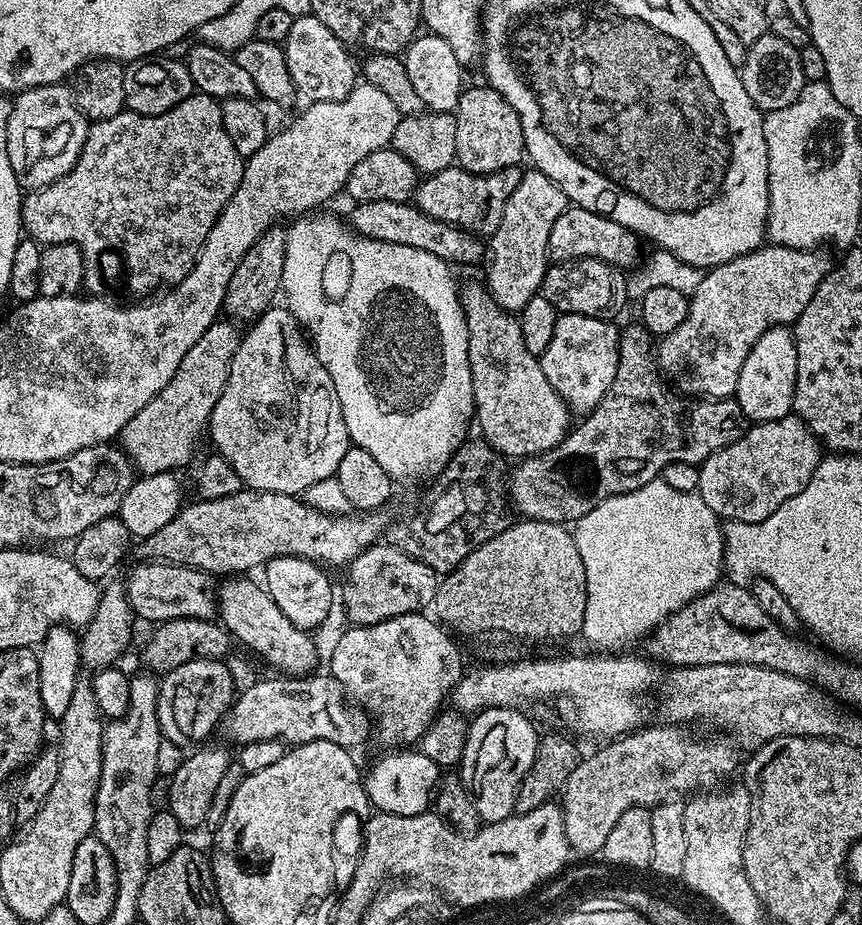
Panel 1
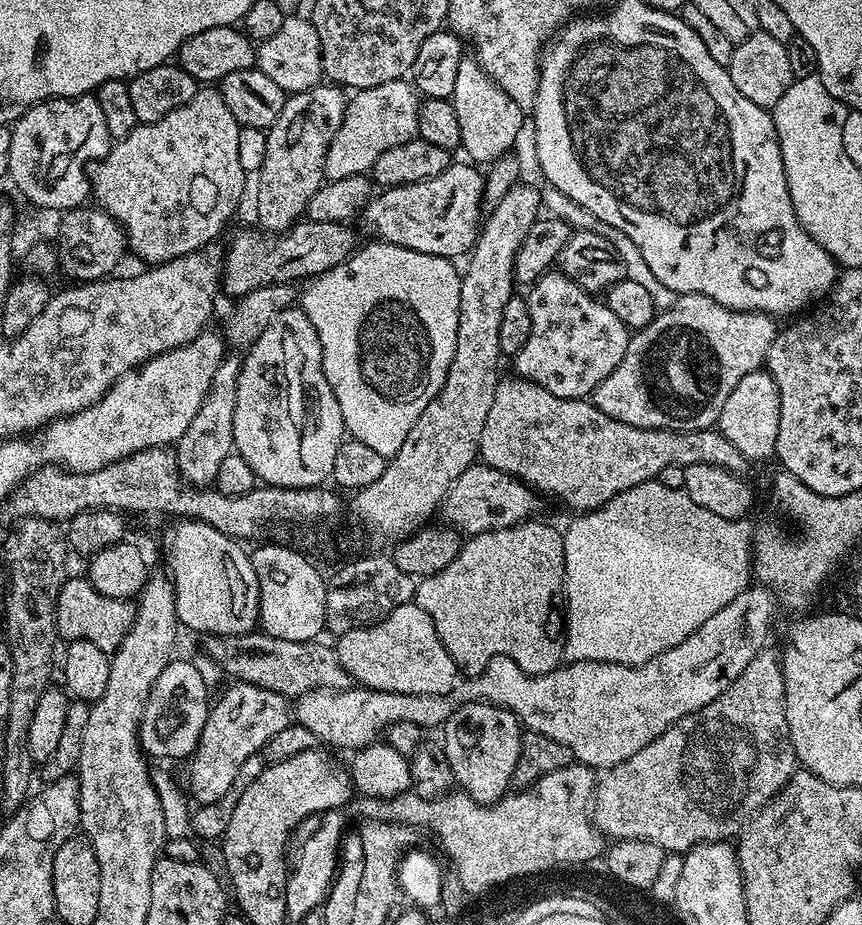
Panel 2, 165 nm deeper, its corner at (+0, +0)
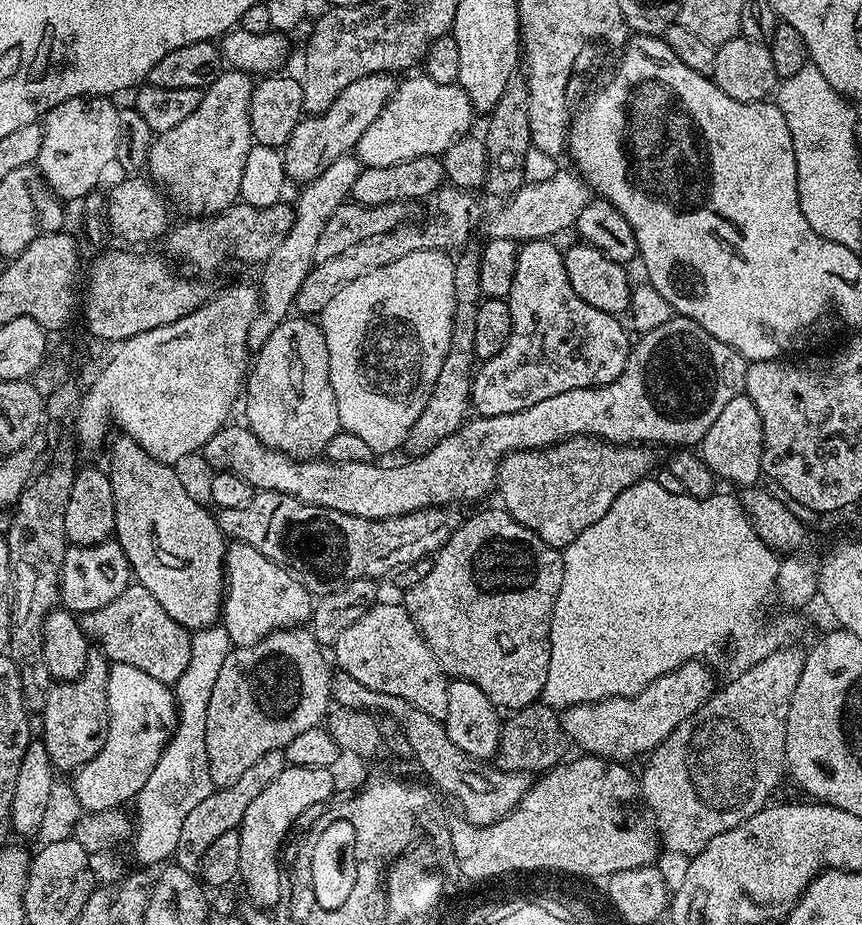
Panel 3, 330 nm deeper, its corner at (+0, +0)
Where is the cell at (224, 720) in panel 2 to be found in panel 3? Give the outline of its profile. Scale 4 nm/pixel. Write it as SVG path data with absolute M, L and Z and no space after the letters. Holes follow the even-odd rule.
M289 626L271 632L254 646L233 647L215 679L206 713L206 758L216 788L238 782L238 777L262 754L283 750L302 730L317 727L330 711L330 671L322 646L304 626Z

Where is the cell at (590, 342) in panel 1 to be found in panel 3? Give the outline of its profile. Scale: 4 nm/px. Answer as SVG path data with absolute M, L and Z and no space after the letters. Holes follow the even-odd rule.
M546 239L525 240L519 245L514 282L506 298L512 323L510 338L501 352L477 367L472 378L471 407L477 416L514 414L518 410L526 410L526 406L534 406L534 402L554 398L554 394L566 394L566 390L609 384L622 374L622 370L626 370L630 351L629 329L624 329L617 317L594 310L590 302L582 302L582 298L574 294L574 286L570 286L570 278L566 278L563 251L552 244L555 243L551 239Z

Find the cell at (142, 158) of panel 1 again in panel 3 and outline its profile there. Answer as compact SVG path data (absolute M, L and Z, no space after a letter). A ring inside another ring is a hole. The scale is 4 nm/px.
M221 72L209 88L203 89L194 114L153 139L147 175L175 207L177 204L185 212L185 217L217 216L237 203L242 170L254 143L248 121L253 83L249 73Z

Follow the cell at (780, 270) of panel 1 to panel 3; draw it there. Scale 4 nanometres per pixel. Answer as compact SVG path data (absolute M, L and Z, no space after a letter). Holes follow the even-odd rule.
M679 314L668 322L639 337L640 341L631 345L626 362L626 370L614 378L614 382L597 388L566 390L566 394L554 394L543 402L534 402L526 410L514 414L497 416L477 416L465 419L460 428L450 438L442 438L434 450L415 458L405 459L405 464L393 468L383 468L377 462L342 462L335 464L326 458L296 460L266 446L247 428L229 423L219 428L206 442L202 456L216 472L233 472L249 484L253 490L267 490L297 496L302 502L338 510L342 514L354 514L367 520L385 520L402 514L417 512L433 506L460 506L471 500L480 500L488 491L497 487L497 472L504 456L510 452L528 449L548 448L572 436L595 436L598 440L612 444L645 445L676 444L672 446L696 446L700 439L714 426L714 418L722 414L730 398L744 392L746 370L749 361L738 350L726 342L718 342L714 334L702 330L698 322Z

